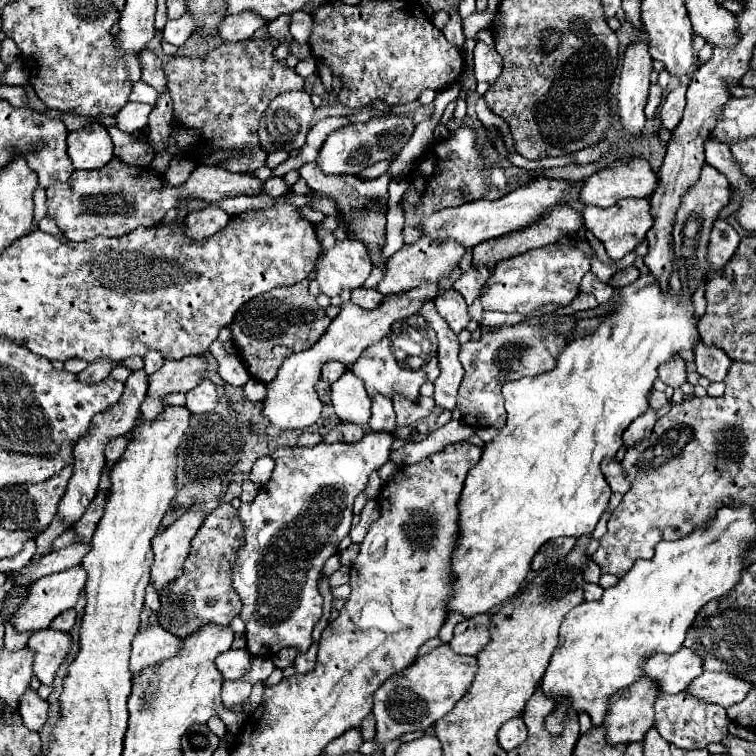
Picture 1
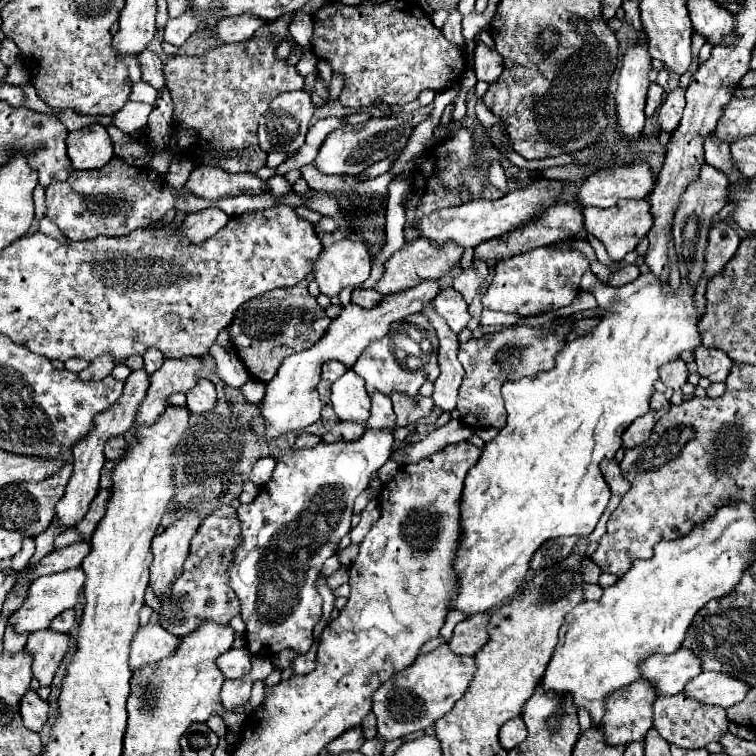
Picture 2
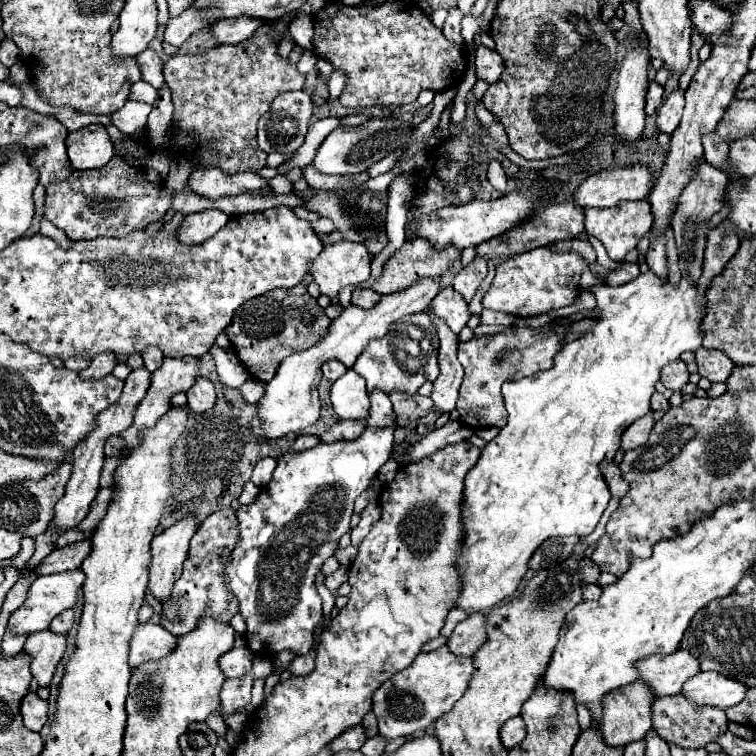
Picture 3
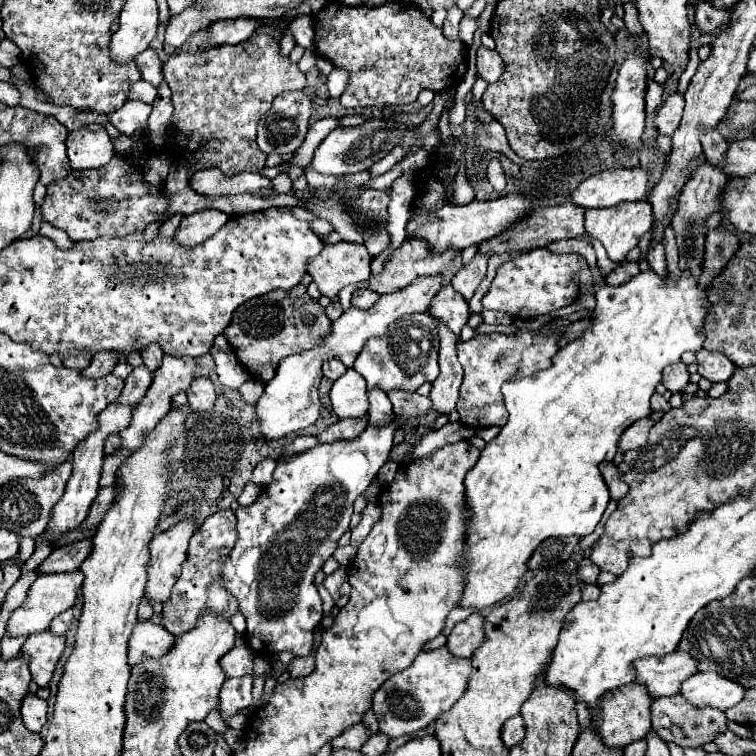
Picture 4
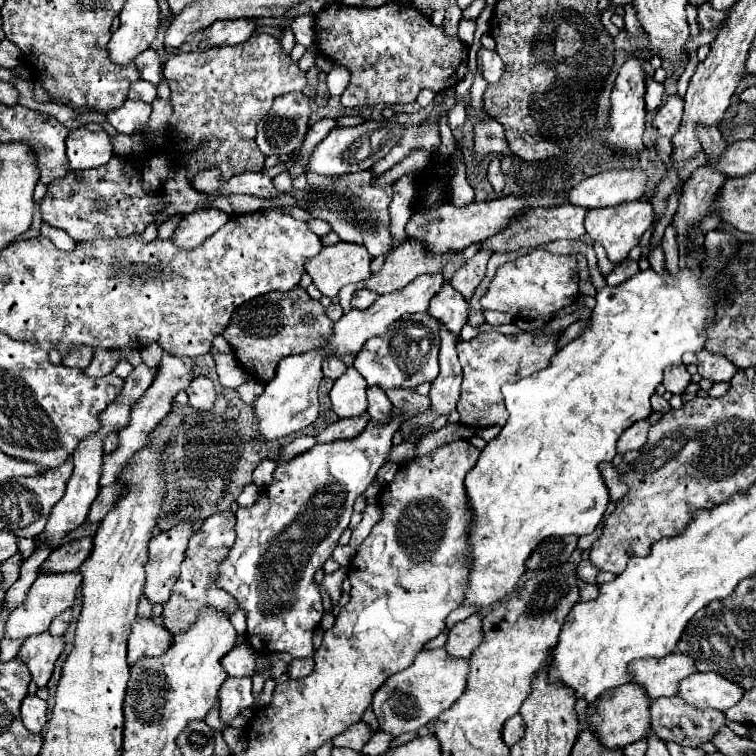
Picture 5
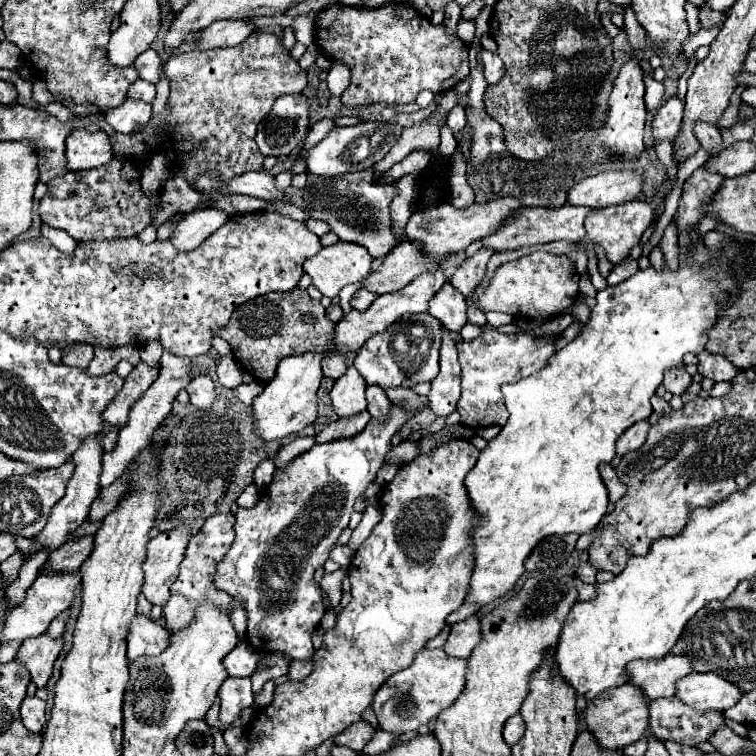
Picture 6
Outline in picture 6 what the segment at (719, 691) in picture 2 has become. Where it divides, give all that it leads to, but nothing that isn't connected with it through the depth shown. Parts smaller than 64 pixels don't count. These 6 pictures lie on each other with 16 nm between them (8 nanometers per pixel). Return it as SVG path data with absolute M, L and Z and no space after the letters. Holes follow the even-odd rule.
M692 672L690 676L684 676L676 682L674 696L682 700L686 706L694 708L696 712L706 712L706 710L724 712L728 706L734 706L740 700L742 692L734 684L728 684L718 674Z

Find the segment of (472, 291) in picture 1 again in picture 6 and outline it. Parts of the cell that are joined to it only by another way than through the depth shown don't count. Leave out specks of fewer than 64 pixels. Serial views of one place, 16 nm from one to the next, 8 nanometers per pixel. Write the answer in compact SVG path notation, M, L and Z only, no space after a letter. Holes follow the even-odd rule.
M480 248L472 258L466 258L456 272L450 278L450 284L460 290L466 298L470 296L470 292L480 284L480 280L486 274L486 262L490 260L490 256L494 254L492 248Z

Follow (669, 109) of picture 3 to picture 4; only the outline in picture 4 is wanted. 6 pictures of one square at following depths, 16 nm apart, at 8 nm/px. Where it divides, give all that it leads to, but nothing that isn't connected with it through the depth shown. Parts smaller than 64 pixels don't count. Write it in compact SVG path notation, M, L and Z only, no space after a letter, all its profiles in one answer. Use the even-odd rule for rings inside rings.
M676 92L670 94L666 98L666 102L658 108L656 118L654 118L654 126L658 136L672 136L676 132L676 128L680 126L682 120L682 108L684 108L684 98Z

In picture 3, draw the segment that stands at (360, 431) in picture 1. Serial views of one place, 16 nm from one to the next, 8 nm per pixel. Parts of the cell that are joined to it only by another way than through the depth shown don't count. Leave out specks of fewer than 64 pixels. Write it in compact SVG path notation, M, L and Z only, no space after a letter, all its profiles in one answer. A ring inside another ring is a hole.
M340 420L330 430L320 434L320 442L338 442L338 440L354 440L366 428L366 420Z

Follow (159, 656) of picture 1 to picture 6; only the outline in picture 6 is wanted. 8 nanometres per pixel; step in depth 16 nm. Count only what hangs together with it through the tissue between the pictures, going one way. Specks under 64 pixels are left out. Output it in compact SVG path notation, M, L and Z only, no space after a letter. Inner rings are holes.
M136 612L128 632L128 660L138 656L156 656L168 646L168 630L156 624L150 616Z

